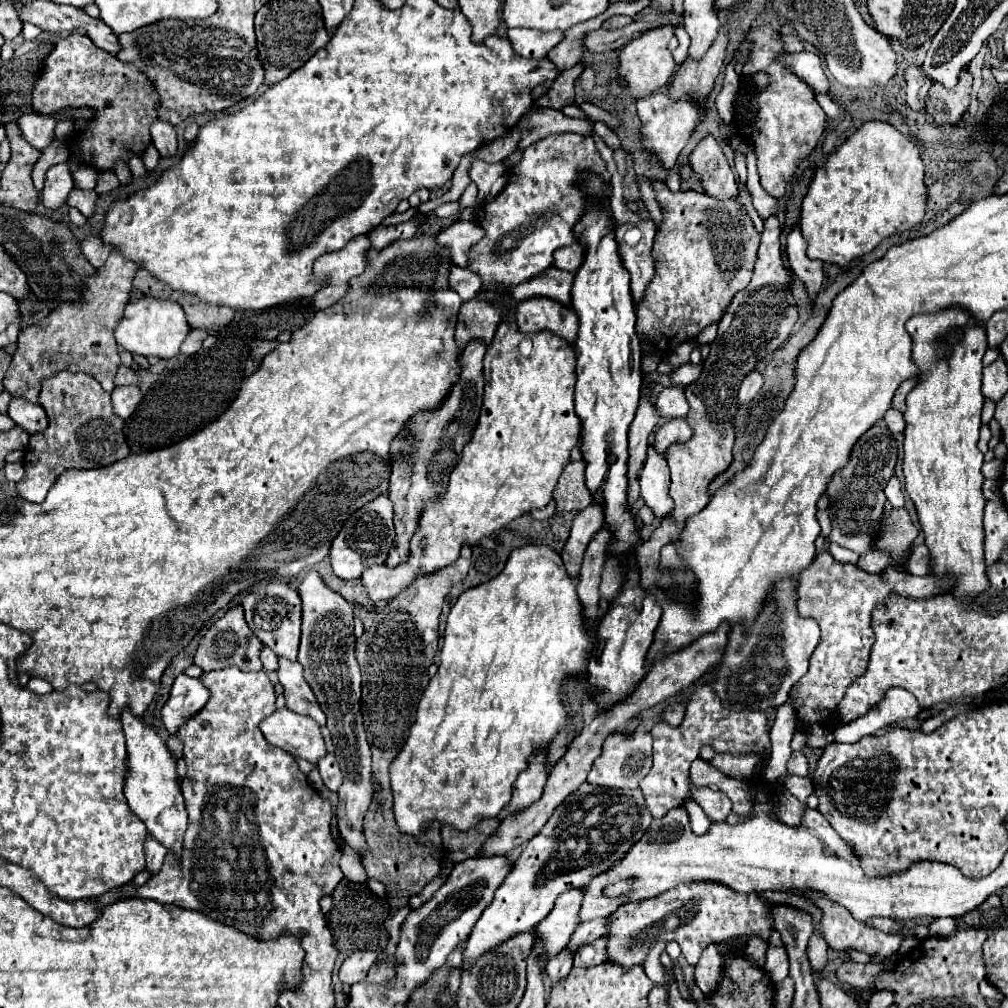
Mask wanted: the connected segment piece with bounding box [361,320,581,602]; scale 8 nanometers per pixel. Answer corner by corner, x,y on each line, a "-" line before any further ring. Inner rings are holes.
503,320
495,332
493,342
487,348
483,360
485,374
485,396
481,416
477,420
477,428
473,432
473,440
463,450
461,462
451,472
449,488
439,498
439,502
427,504
419,530
411,540
411,558
397,566
371,566
363,572
361,580
367,588
371,600
391,600
395,598
407,584
415,580
419,572
437,572
459,558
459,550
465,542
475,546
481,538
501,530
513,518
529,512
531,508
543,508
553,500
553,490
557,486
559,474
569,464
569,452
577,444
581,436
581,420
575,414
575,346
567,340
551,334
547,330
535,334
519,332
515,322
-
529,336
533,340
531,356
523,356
519,352
519,342

